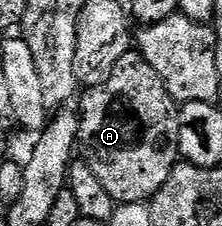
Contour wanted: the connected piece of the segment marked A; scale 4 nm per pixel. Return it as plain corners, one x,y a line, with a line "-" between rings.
130,52
114,64
110,76
102,84
89,86
79,99
80,115
79,149
84,149
83,161
90,164
94,176
102,180
102,188
118,204
125,202
147,203
170,180
170,172
181,161
178,132
180,131
180,106
170,96
162,76
150,68
139,52

